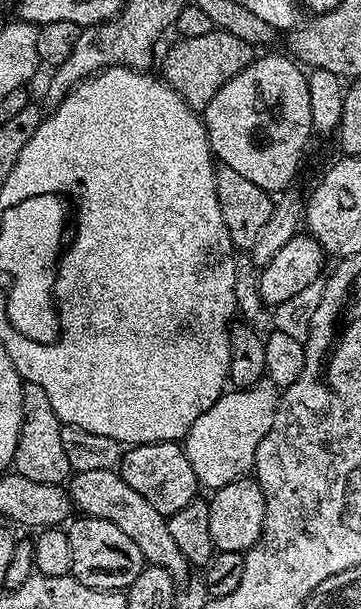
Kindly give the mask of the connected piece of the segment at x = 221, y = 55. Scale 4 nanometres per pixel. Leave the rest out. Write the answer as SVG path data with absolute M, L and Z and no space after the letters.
M213 29L200 37L181 38L177 42L164 59L162 78L197 113L203 113L206 105L214 101L214 93L218 93L230 77L238 77L238 73L249 67L254 58L254 48L229 31Z

